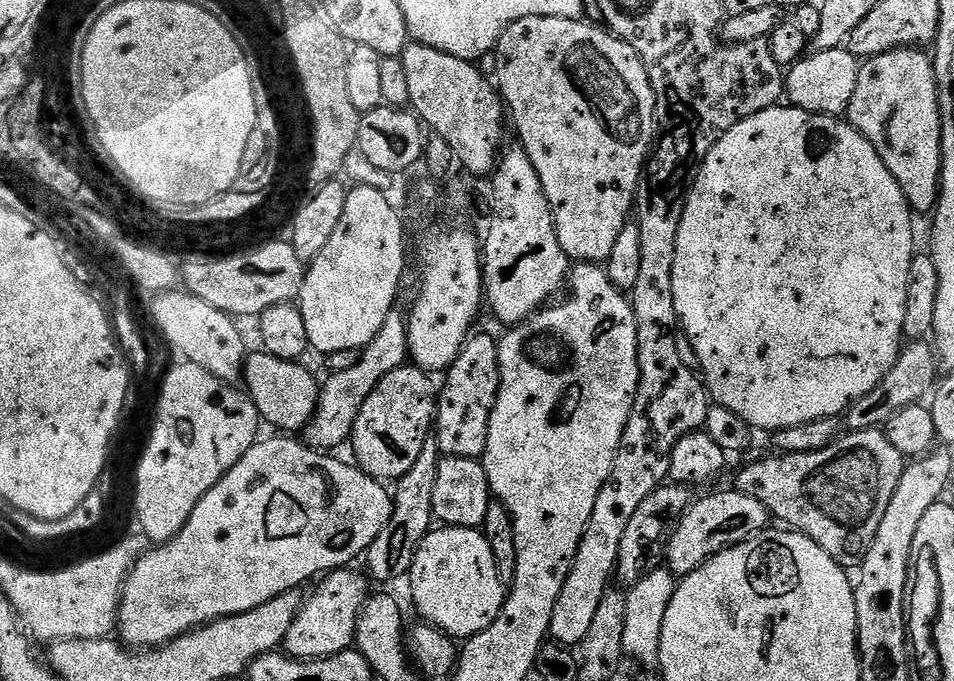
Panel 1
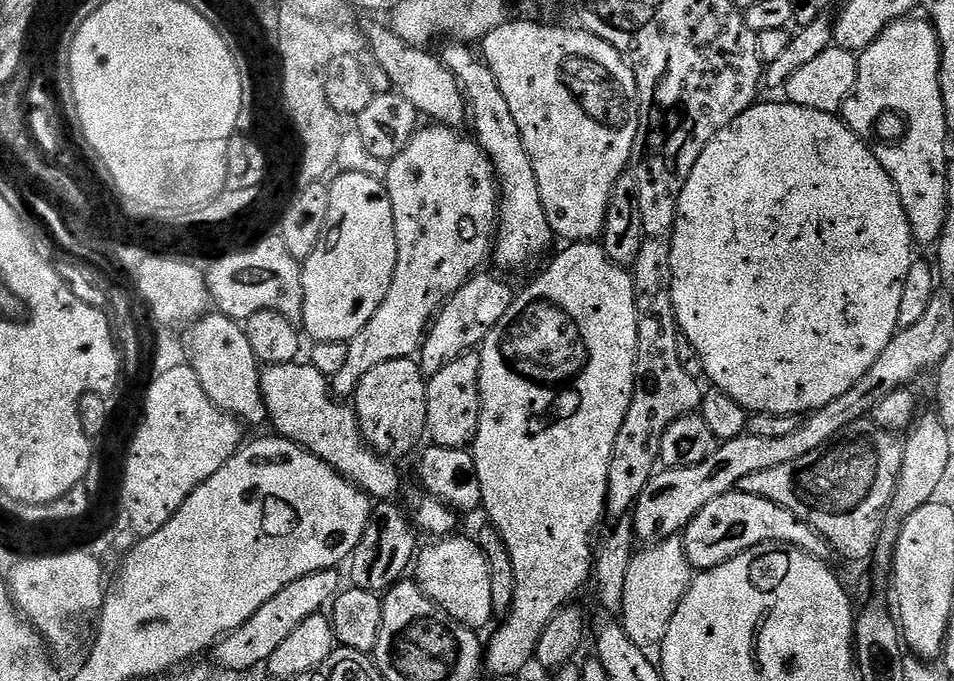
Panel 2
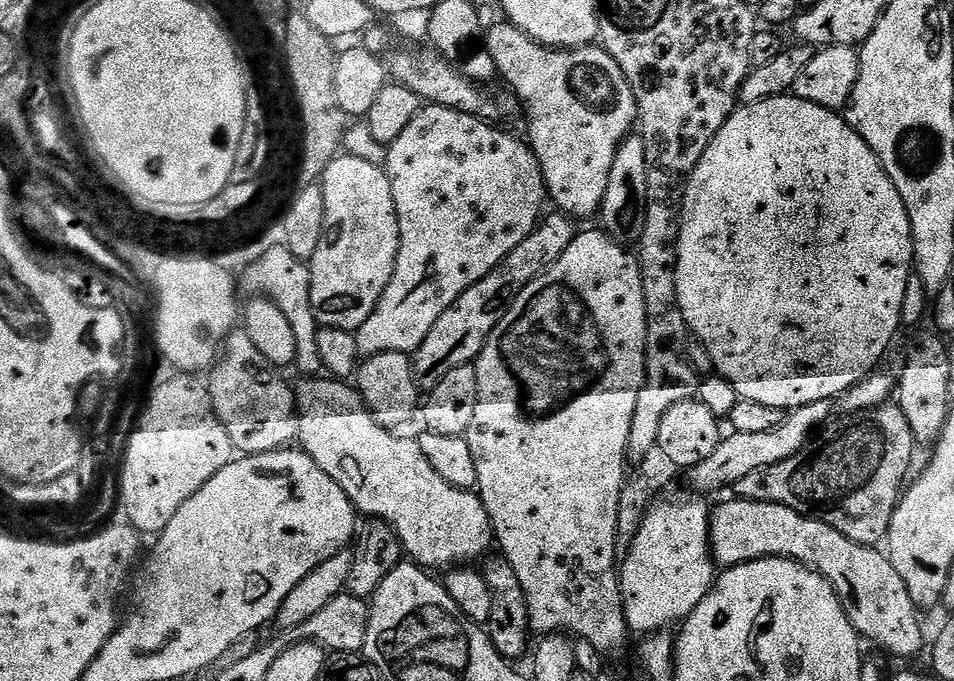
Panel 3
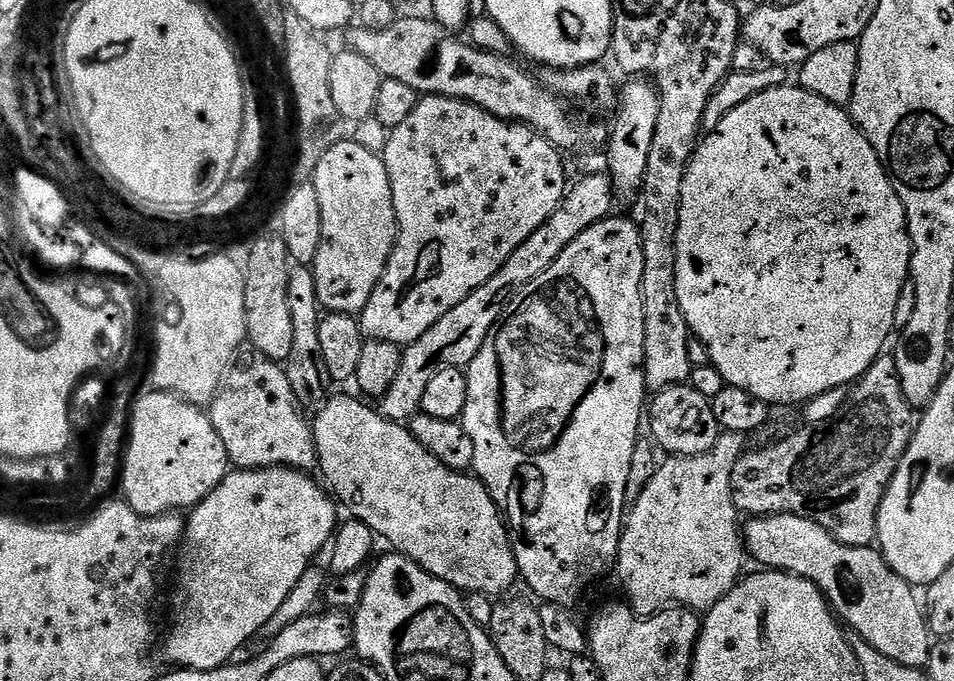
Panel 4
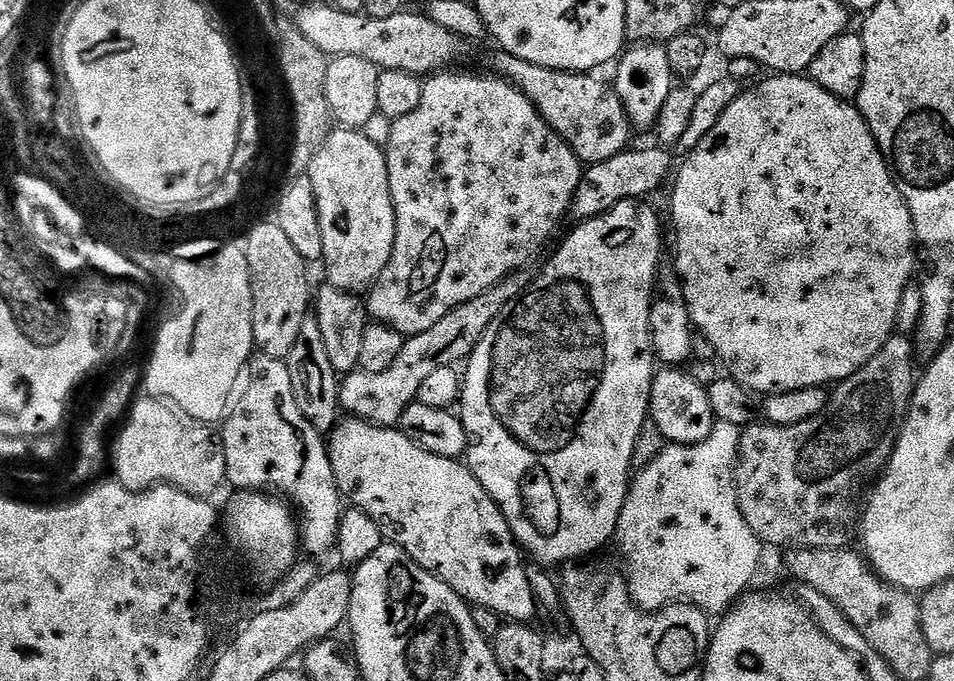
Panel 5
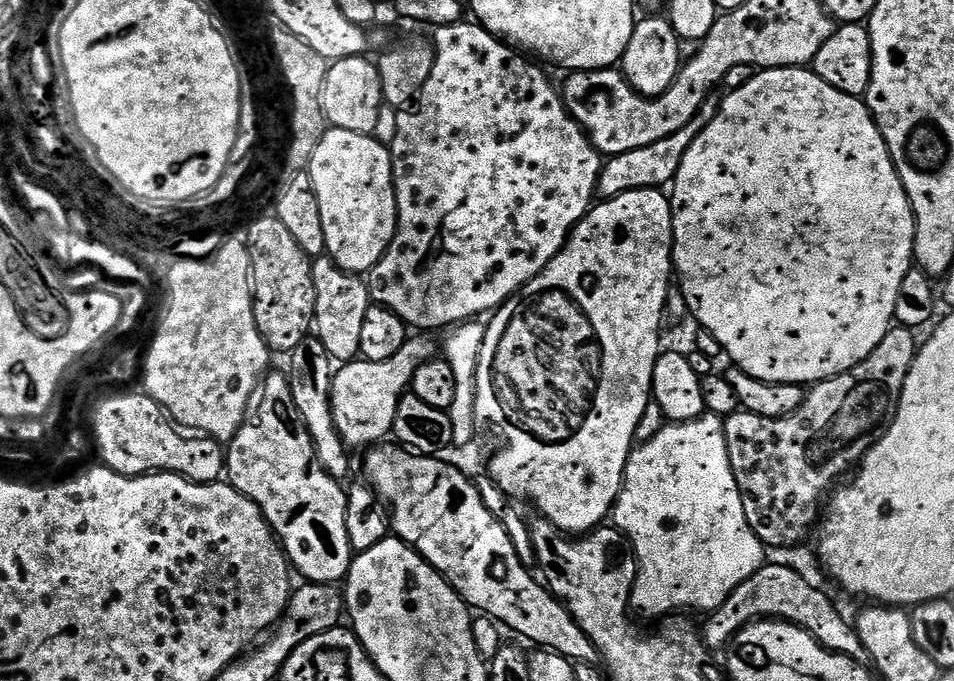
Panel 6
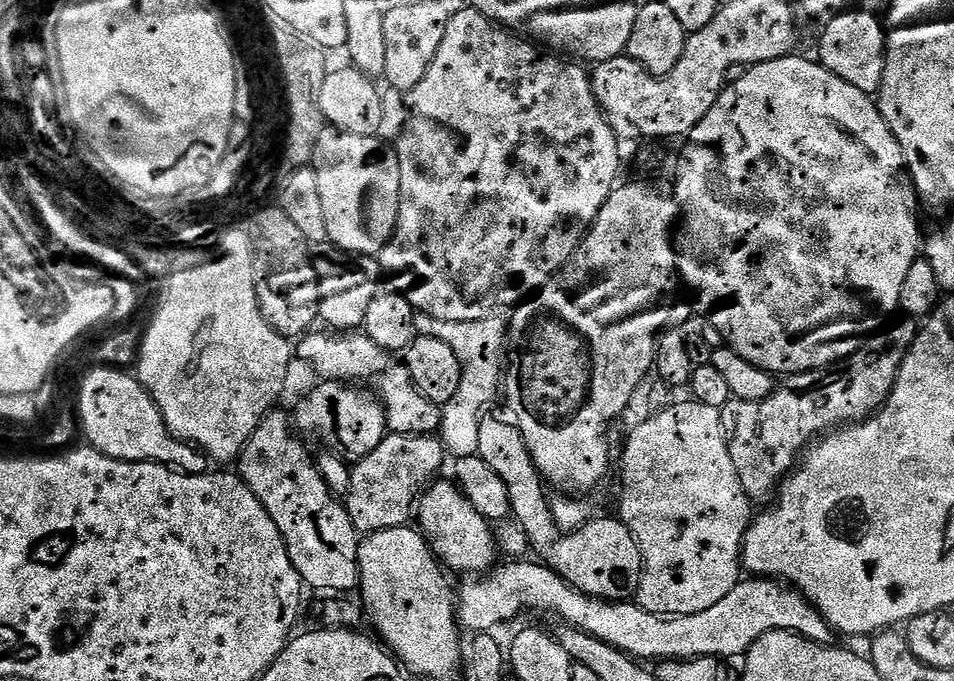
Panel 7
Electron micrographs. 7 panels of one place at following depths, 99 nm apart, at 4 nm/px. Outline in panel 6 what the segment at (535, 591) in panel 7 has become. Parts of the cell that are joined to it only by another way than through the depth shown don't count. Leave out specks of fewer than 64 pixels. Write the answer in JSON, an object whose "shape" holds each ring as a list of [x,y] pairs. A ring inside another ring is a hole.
{"shape":[[[765,563],[759,568],[742,586],[722,602],[707,617],[708,620],[702,627],[704,643],[709,649],[727,649],[736,636],[748,624],[755,624],[758,620],[787,620],[790,624],[797,624],[802,630],[815,638],[824,648],[831,652],[837,652],[843,656],[857,660],[858,663],[867,665],[869,663],[866,646],[862,646],[860,635],[856,633],[855,627],[842,613],[836,609],[836,604],[820,588],[815,588],[806,577],[784,564]]]}

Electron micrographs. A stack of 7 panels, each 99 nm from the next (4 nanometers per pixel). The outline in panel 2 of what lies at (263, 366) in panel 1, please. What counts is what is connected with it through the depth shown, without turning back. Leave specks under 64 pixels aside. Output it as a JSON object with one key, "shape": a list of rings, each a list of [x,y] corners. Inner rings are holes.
{"shape":[[[293,362],[290,364],[270,364],[260,373],[260,385],[264,395],[264,405],[268,411],[268,420],[273,424],[275,435],[283,436],[285,440],[293,440],[303,448],[313,452],[319,460],[328,463],[335,472],[355,484],[357,488],[367,492],[369,496],[380,502],[388,502],[400,488],[400,472],[393,461],[383,457],[364,438],[356,413],[347,403],[341,402],[334,395],[329,377],[324,376],[310,362]]]}

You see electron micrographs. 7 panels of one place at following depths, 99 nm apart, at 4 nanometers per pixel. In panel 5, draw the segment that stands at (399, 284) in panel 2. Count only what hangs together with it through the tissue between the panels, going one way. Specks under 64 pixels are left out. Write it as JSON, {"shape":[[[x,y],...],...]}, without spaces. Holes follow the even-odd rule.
{"shape":[[[456,71],[437,72],[424,80],[422,102],[418,102],[414,114],[406,114],[406,118],[391,121],[389,128],[392,129],[388,132],[388,144],[384,148],[390,194],[396,211],[396,241],[392,247],[390,262],[386,262],[382,274],[372,283],[367,293],[366,307],[369,317],[375,323],[390,326],[406,338],[430,330],[430,326],[434,326],[434,322],[442,322],[442,318],[446,318],[450,310],[478,298],[495,284],[501,284],[513,272],[528,266],[524,264],[530,263],[543,250],[544,243],[559,230],[564,215],[569,215],[582,175],[582,165],[574,150],[570,150],[565,140],[544,121],[542,114],[530,102],[530,98],[526,98],[524,92],[495,74],[479,76],[476,72]]]}

